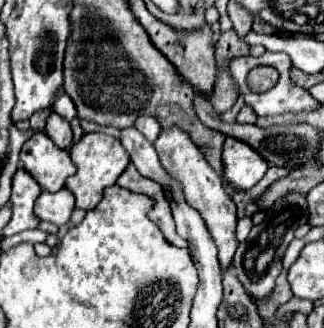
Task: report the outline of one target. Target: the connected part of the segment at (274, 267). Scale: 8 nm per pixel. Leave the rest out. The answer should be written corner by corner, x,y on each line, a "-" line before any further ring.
290,192
290,194
284,194
282,198
278,198
278,202
274,202
274,206
270,206
266,210
264,222
260,222
258,226
252,228
246,242
238,244
232,264
234,264
238,280
242,282
242,286
246,288
248,294
254,294
254,298
262,298
262,300
270,296
270,290
274,288
274,280
282,270
280,260
282,260
288,244
292,242
294,228
298,228
302,224
308,224
306,196
298,194
298,192

